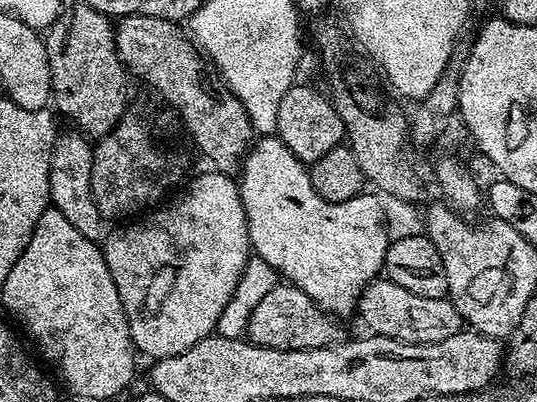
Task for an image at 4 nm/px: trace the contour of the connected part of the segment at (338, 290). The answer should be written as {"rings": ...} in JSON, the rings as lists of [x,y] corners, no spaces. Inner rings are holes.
{"rings":[[[260,136],[249,147],[238,176],[242,206],[246,210],[248,243],[287,283],[306,294],[323,312],[333,317],[357,311],[364,287],[381,275],[389,246],[379,195],[361,194],[346,202],[326,202],[310,182],[309,165],[304,164],[280,140],[279,136]]]}

